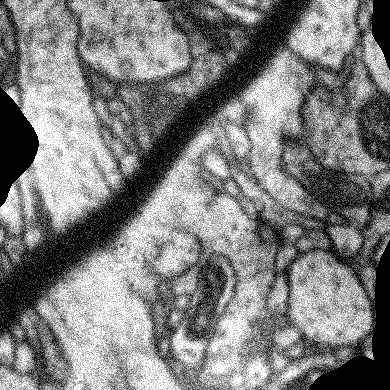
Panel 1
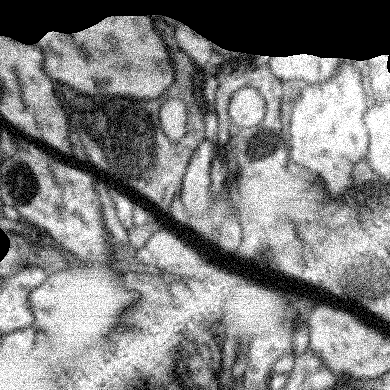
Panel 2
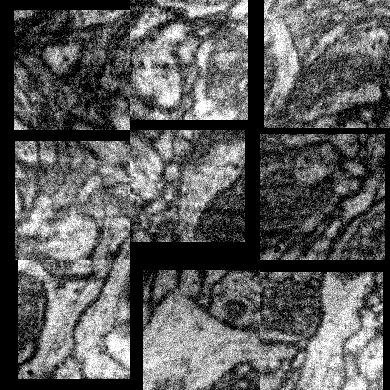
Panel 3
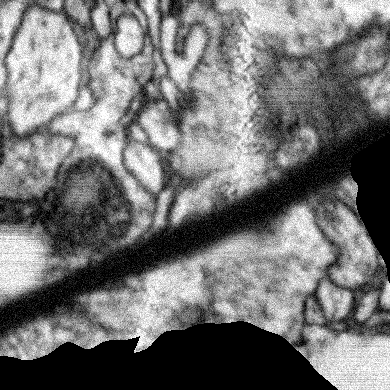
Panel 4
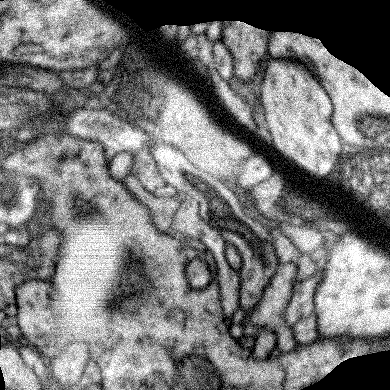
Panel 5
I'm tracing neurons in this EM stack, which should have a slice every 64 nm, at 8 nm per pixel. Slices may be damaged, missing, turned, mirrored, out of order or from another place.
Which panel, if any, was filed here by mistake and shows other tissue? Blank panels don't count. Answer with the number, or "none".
3

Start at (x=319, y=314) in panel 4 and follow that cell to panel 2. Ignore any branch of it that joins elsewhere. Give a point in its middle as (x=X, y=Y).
(x=42, y=349)

